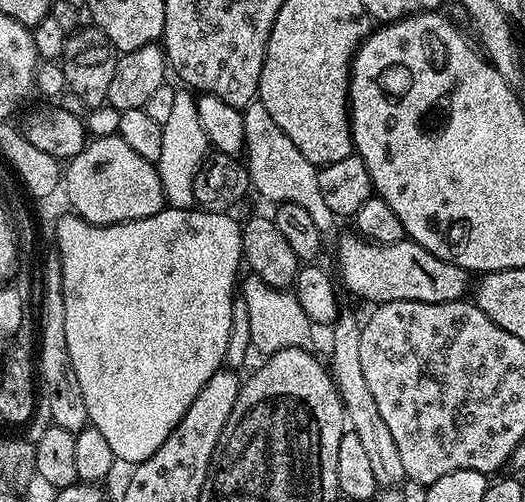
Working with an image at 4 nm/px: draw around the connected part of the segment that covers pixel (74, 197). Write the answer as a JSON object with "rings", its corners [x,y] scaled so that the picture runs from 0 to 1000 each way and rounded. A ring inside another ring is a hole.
{"rings":[[[225,267],[168,277],[160,295],[126,329],[124,382],[126,375],[133,420],[171,446],[236,446],[248,438],[274,438],[314,410],[301,333],[269,315],[269,307],[250,297]]]}

